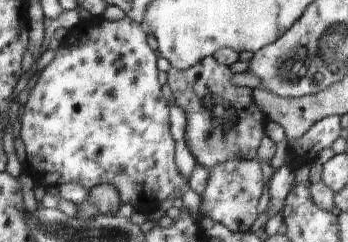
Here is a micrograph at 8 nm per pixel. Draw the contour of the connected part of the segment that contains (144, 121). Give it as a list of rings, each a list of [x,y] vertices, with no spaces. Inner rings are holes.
[[[129,16],[122,17],[117,21],[108,21],[99,17],[80,20],[73,27],[56,50],[53,61],[39,74],[39,77],[32,83],[33,89],[29,102],[24,108],[22,116],[22,140],[26,144],[27,161],[32,170],[38,174],[42,184],[49,190],[56,190],[68,183],[78,183],[86,187],[88,191],[96,185],[111,184],[119,194],[120,204],[131,204],[135,212],[139,212],[144,217],[149,216],[161,208],[161,202],[180,198],[190,189],[187,176],[182,176],[178,169],[178,164],[174,164],[174,140],[170,136],[171,118],[168,118],[168,102],[160,94],[160,84],[158,84],[158,68],[156,68],[156,54],[152,52],[152,47],[148,44],[148,34],[142,30],[142,24],[132,20]],[[146,180],[146,202],[143,203],[142,186]]]

